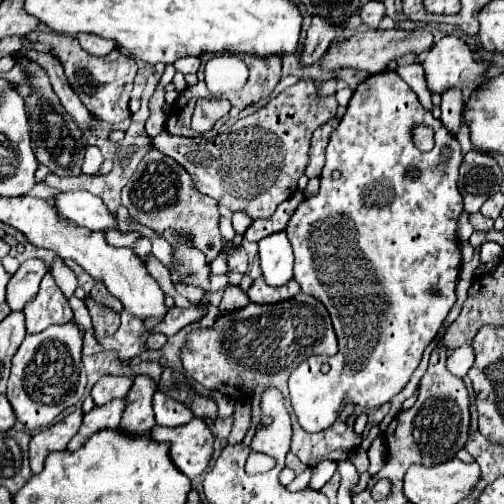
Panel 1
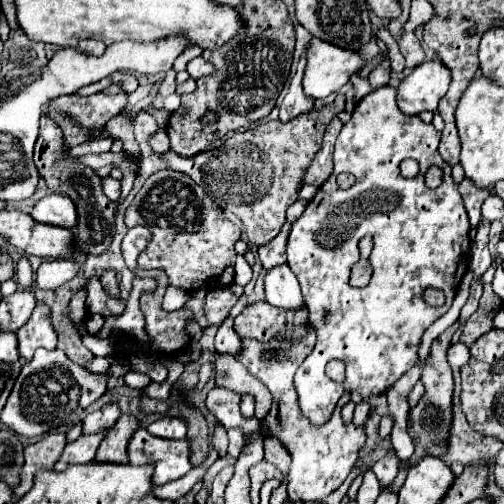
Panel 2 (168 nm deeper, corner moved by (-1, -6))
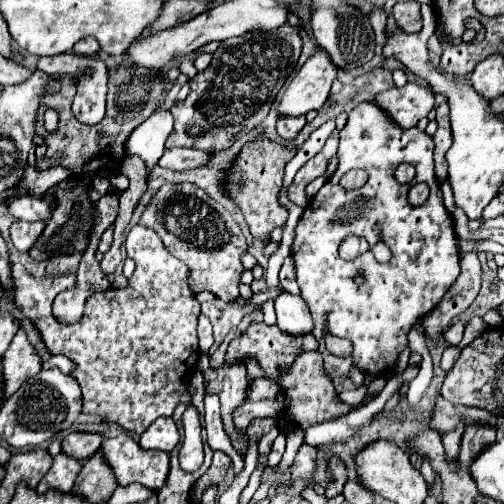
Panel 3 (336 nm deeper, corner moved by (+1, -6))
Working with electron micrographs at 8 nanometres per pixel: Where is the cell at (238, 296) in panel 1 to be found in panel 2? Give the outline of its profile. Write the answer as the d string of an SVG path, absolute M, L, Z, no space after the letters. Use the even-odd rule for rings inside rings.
M225 318L217 330L215 336L215 348L219 352L227 352L227 354L237 354L241 350L241 340L239 334L233 328L233 318Z

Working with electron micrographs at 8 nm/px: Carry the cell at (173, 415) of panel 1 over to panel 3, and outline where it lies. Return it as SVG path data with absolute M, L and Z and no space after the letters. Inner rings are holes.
M159 418L139 438L139 446L145 450L171 452L179 442L179 432L173 418Z

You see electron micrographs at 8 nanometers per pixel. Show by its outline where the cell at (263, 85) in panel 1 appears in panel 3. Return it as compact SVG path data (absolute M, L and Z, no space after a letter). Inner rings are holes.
M283 24L281 28L271 32L249 32L239 38L223 40L221 46L213 52L209 68L189 80L189 96L171 108L175 130L167 138L167 148L187 146L205 152L231 148L237 138L253 130L269 114L277 92L297 66L301 46L303 42L299 30L291 24ZM191 124L201 124L205 128L205 134L191 138L185 132L185 128Z

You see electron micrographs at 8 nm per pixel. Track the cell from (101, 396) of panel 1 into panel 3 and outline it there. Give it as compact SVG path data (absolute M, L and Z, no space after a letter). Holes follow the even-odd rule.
M71 432L61 438L61 452L77 460L87 460L101 448L101 442L103 442L103 436L99 434Z

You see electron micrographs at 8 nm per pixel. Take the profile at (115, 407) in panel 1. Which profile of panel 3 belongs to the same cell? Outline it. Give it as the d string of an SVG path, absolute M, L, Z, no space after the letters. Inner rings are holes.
M57 454L53 458L53 466L47 472L47 476L43 476L43 480L39 482L39 486L35 488L37 494L45 494L47 490L57 490L57 492L71 492L73 482L81 470L81 460L75 460L67 454Z

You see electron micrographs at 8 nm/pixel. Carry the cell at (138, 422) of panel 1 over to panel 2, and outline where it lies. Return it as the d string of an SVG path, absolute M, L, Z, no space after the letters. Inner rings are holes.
M121 414L115 426L107 432L101 446L97 448L97 462L127 462L127 444L135 430L141 428L141 422L133 414Z

